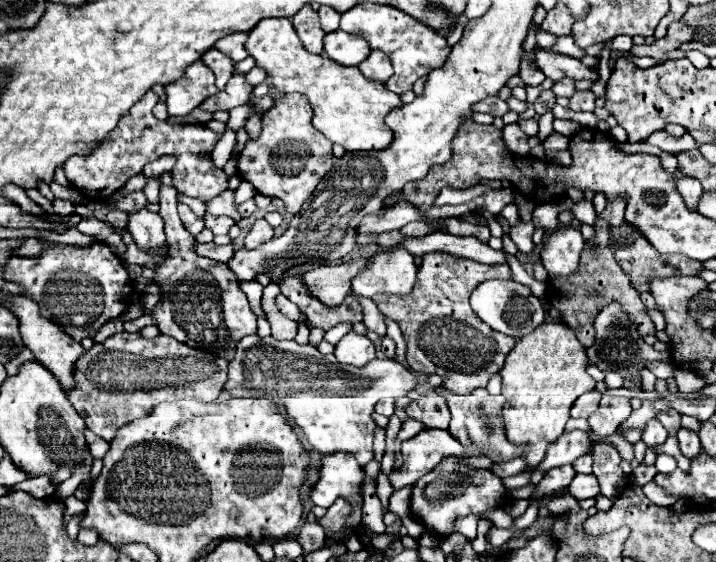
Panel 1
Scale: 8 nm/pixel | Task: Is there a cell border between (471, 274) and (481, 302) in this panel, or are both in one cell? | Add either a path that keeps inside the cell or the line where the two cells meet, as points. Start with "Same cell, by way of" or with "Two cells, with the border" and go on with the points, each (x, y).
Two cells, with the border (513, 280), (486, 280), (486, 282), (476, 286), (469, 299), (472, 310), (490, 328), (502, 331), (505, 334)

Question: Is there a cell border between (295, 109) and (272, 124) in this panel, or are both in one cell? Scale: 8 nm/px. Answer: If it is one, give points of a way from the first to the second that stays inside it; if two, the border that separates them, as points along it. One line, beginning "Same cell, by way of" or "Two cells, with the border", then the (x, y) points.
Same cell, by way of (288, 123)

